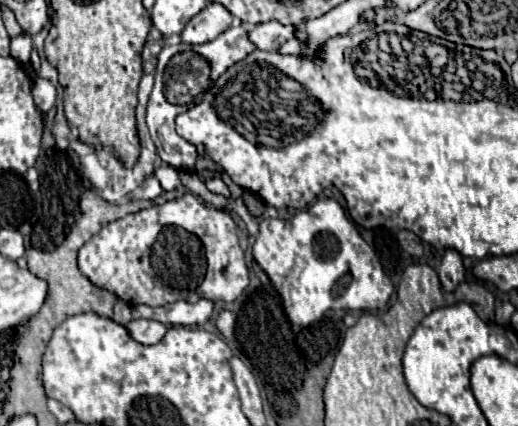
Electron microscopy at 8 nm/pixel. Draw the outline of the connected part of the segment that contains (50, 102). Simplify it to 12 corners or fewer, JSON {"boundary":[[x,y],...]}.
{"boundary":[[34,80],[34,102],[48,112],[56,104],[56,88],[50,80]]}

